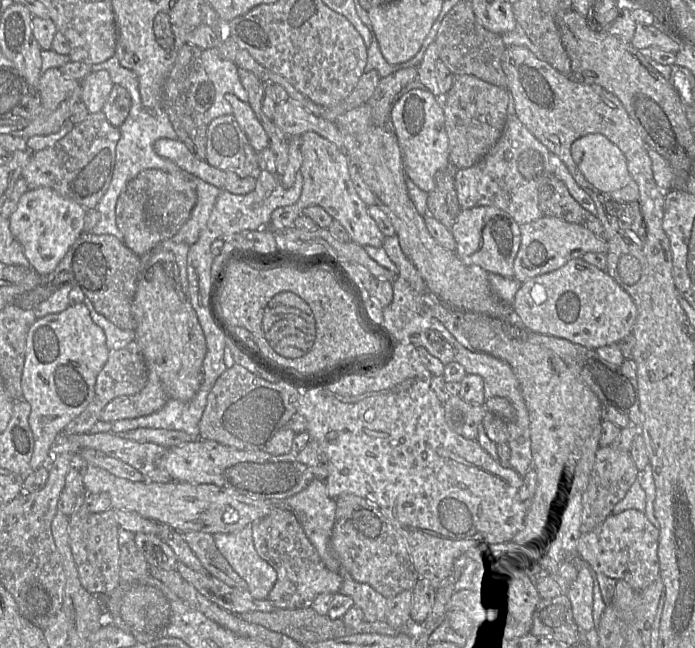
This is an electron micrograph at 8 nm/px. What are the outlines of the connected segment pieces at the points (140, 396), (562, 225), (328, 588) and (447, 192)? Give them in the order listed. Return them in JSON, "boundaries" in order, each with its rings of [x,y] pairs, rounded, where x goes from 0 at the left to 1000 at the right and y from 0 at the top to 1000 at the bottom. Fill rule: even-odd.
{"boundaries":[[[[213,574],[212,591],[200,606],[160,617],[145,634],[142,648],[163,653],[174,647],[210,642],[232,631],[240,619],[242,613],[227,583]]],[[[781,333],[761,344],[747,347],[750,375],[740,400],[740,429],[753,437],[770,426],[797,418],[823,400],[832,400],[846,389],[875,386],[875,375],[860,369],[847,353],[809,338]]],[[[394,784],[384,796],[364,806],[363,827],[373,858],[399,883],[399,897],[384,921],[396,940],[447,937],[459,917],[489,912],[491,889],[466,872],[430,802],[414,784]]],[[[646,253],[626,270],[626,287],[614,301],[614,323],[645,353],[652,349],[663,321],[658,306],[655,270],[659,259]]]]}

